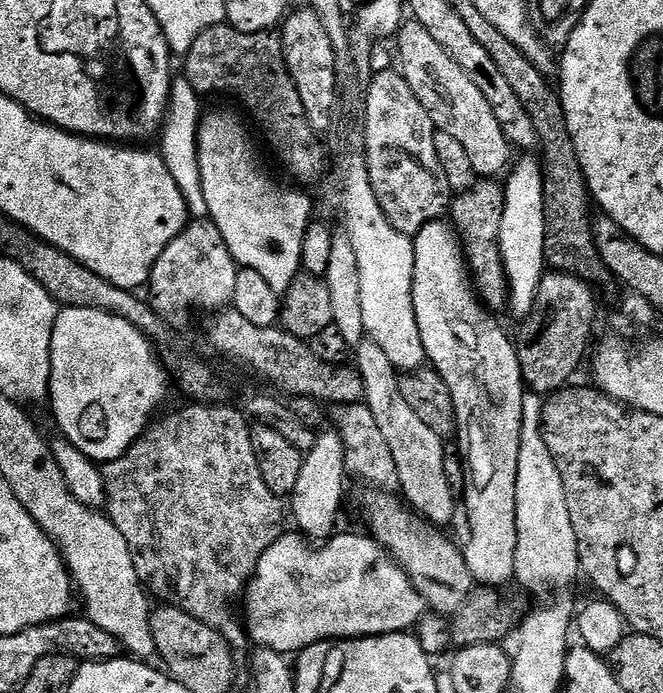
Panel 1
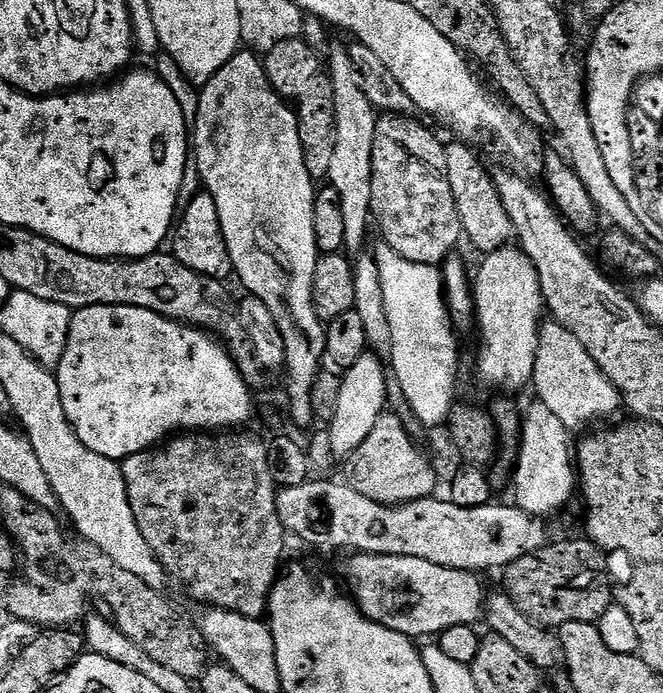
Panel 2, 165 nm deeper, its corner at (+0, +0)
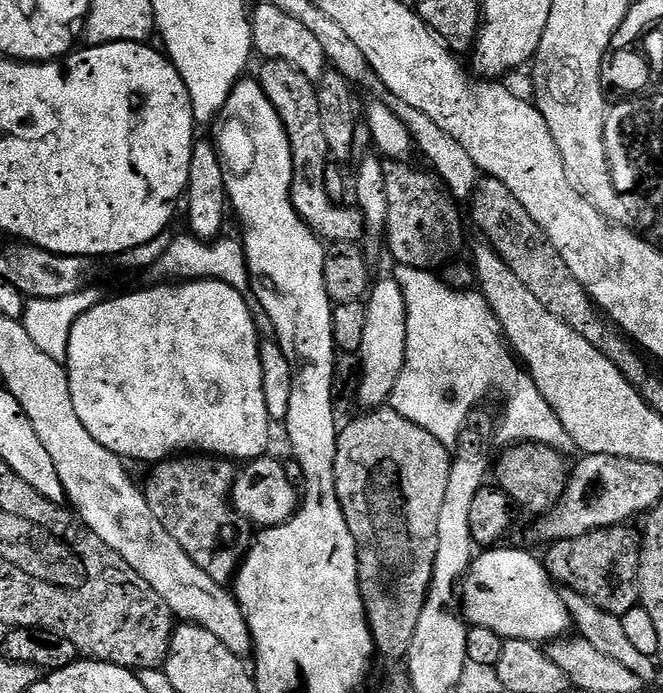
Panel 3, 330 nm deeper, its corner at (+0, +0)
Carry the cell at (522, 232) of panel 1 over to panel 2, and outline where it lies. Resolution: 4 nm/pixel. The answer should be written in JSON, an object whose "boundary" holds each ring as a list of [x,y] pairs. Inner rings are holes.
{"boundary":[[[505,246],[487,253],[483,260],[473,279],[474,322],[482,338],[478,372],[488,384],[506,390],[520,390],[532,381],[545,307],[537,268],[516,246]]]}

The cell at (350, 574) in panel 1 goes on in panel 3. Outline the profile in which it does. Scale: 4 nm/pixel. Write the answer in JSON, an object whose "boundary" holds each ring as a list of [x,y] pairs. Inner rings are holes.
{"boundary":[[[493,546],[481,551],[468,567],[468,574],[462,581],[462,616],[469,625],[486,626],[494,630],[503,640],[530,640],[533,642],[551,642],[559,640],[570,628],[566,610],[557,585],[548,574],[539,559],[535,560],[528,552],[520,548]]]}

